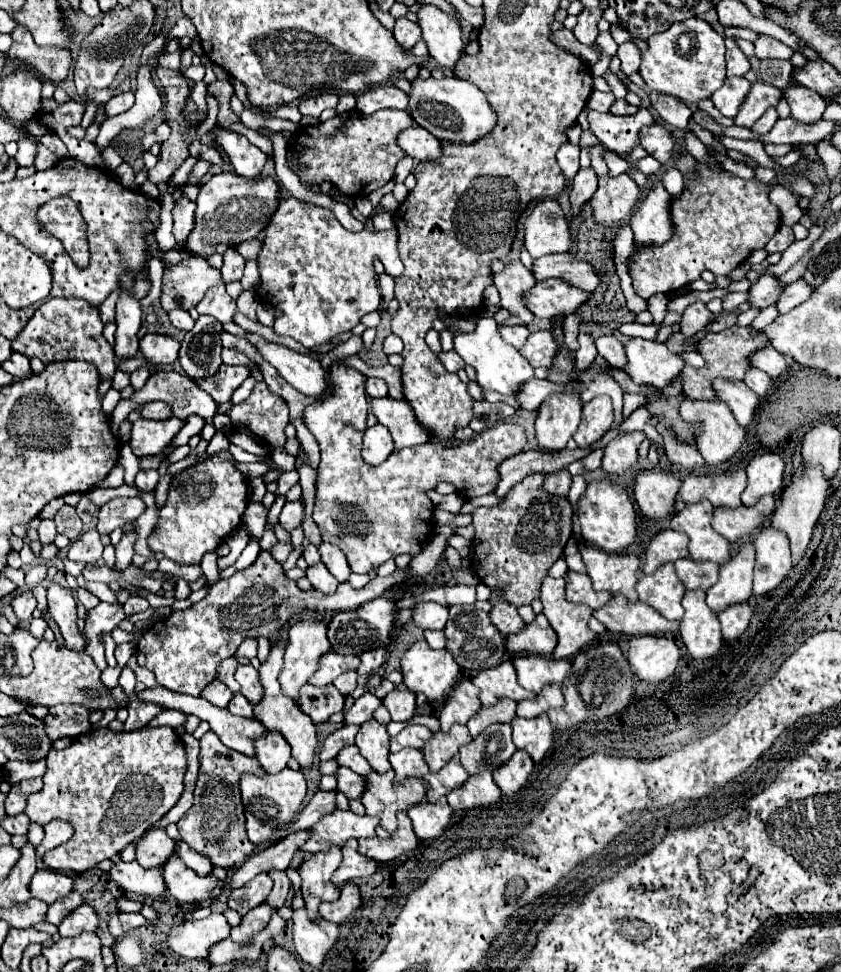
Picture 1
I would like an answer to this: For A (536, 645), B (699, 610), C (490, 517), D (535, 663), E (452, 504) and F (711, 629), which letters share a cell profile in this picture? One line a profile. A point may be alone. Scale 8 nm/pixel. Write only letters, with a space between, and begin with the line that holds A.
A
B F
C
D
E

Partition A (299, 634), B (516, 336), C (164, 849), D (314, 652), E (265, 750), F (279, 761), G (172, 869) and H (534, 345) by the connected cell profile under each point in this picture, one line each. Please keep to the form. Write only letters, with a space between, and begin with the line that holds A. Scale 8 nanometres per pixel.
A D
B
C
E F
G
H

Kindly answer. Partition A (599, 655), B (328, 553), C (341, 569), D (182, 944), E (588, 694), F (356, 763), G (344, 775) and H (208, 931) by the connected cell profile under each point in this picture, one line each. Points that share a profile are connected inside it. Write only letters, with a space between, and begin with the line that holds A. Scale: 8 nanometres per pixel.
A E
B C
D H
F
G

